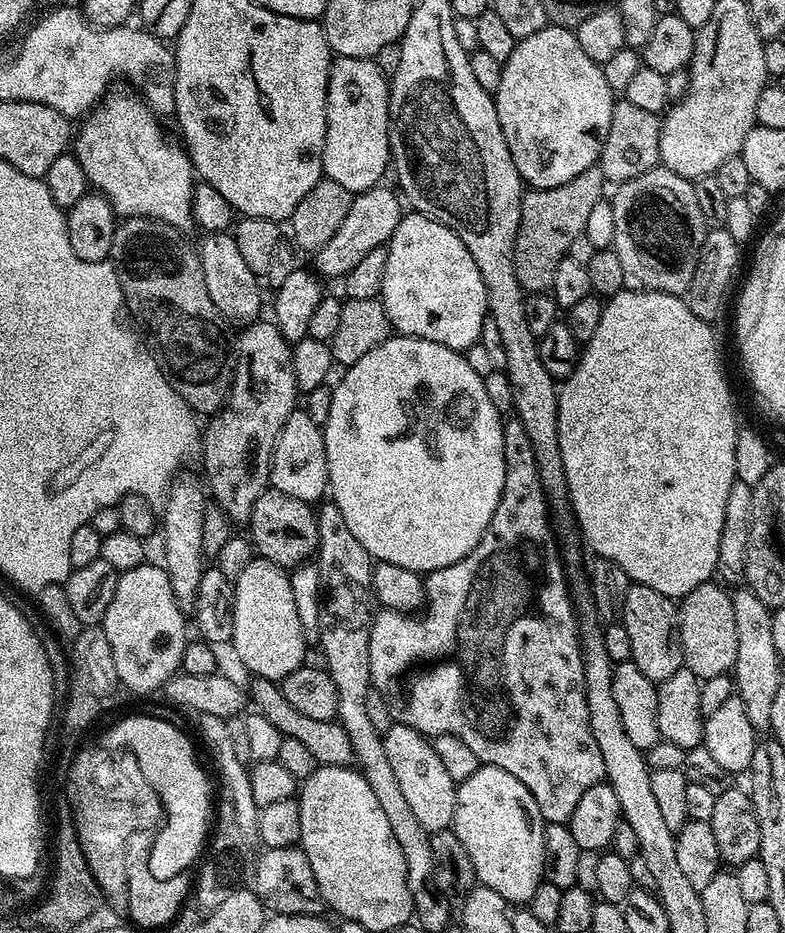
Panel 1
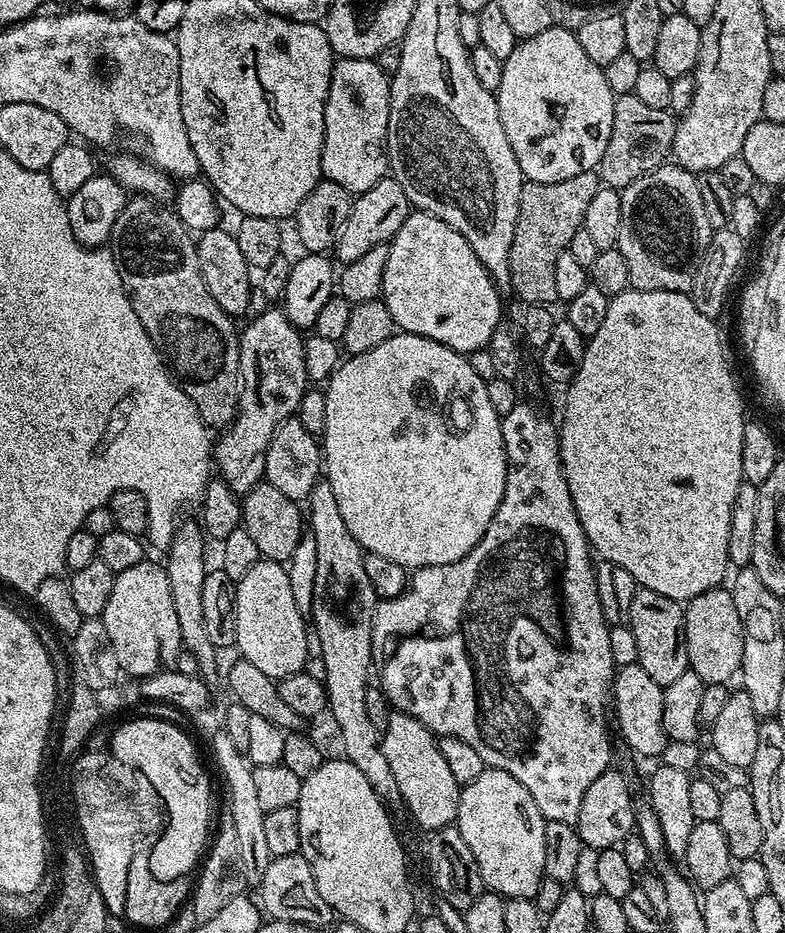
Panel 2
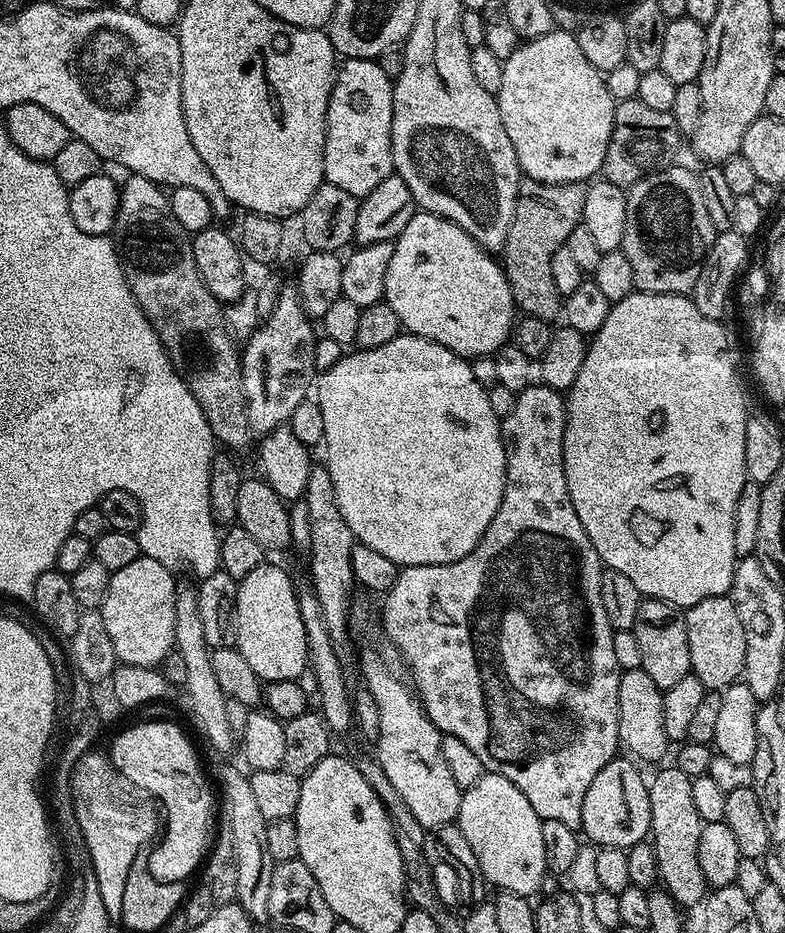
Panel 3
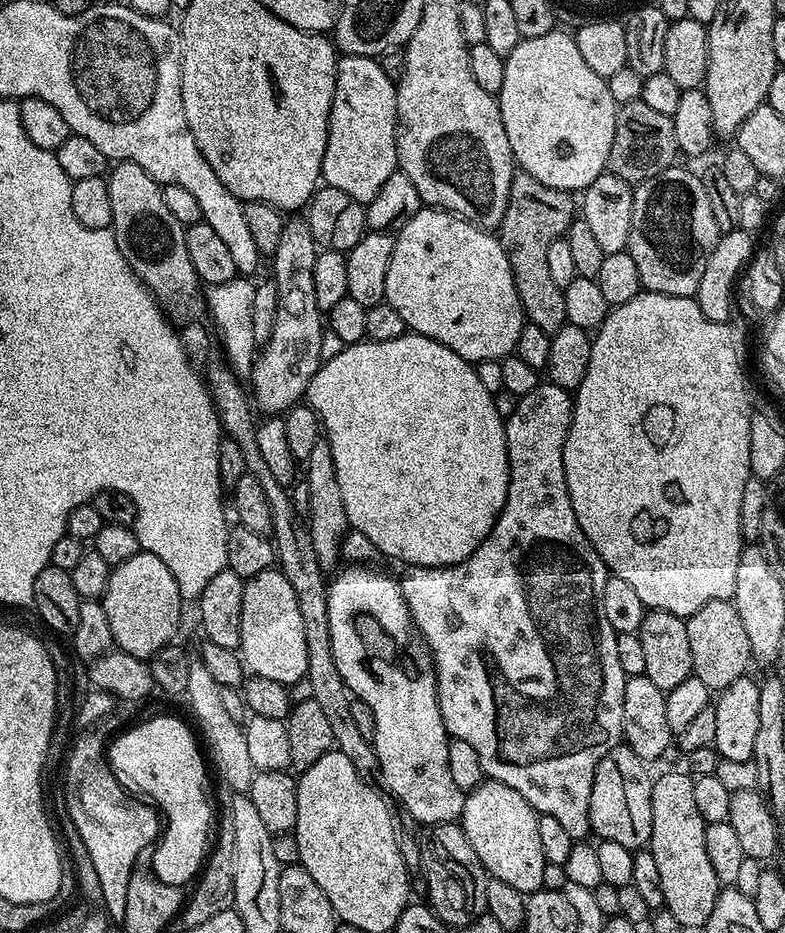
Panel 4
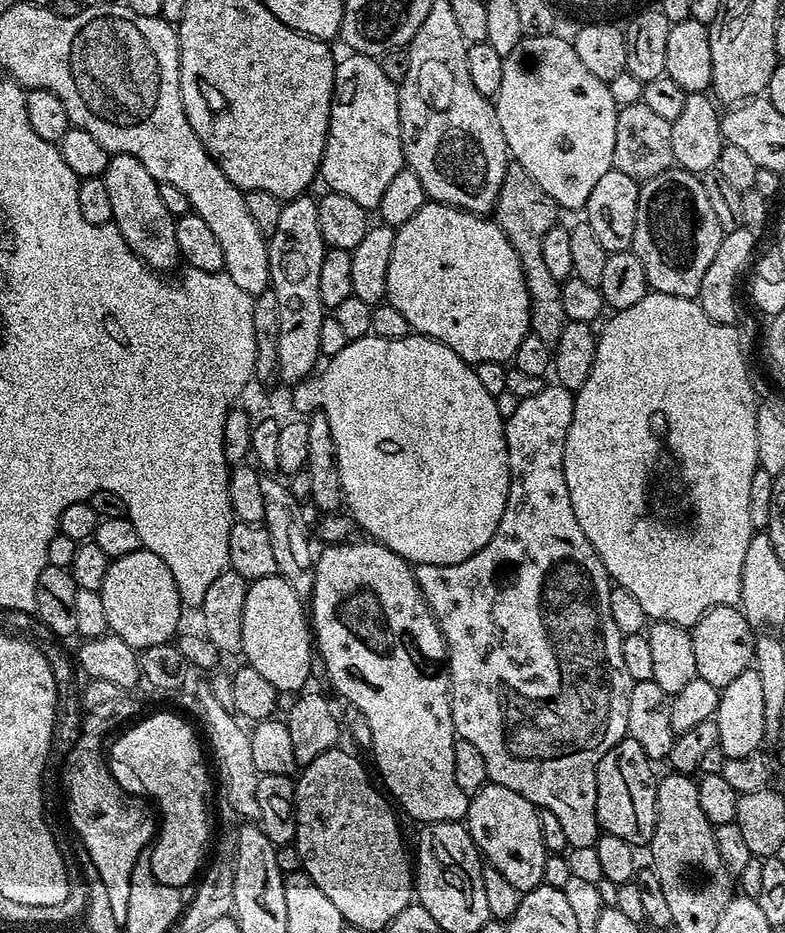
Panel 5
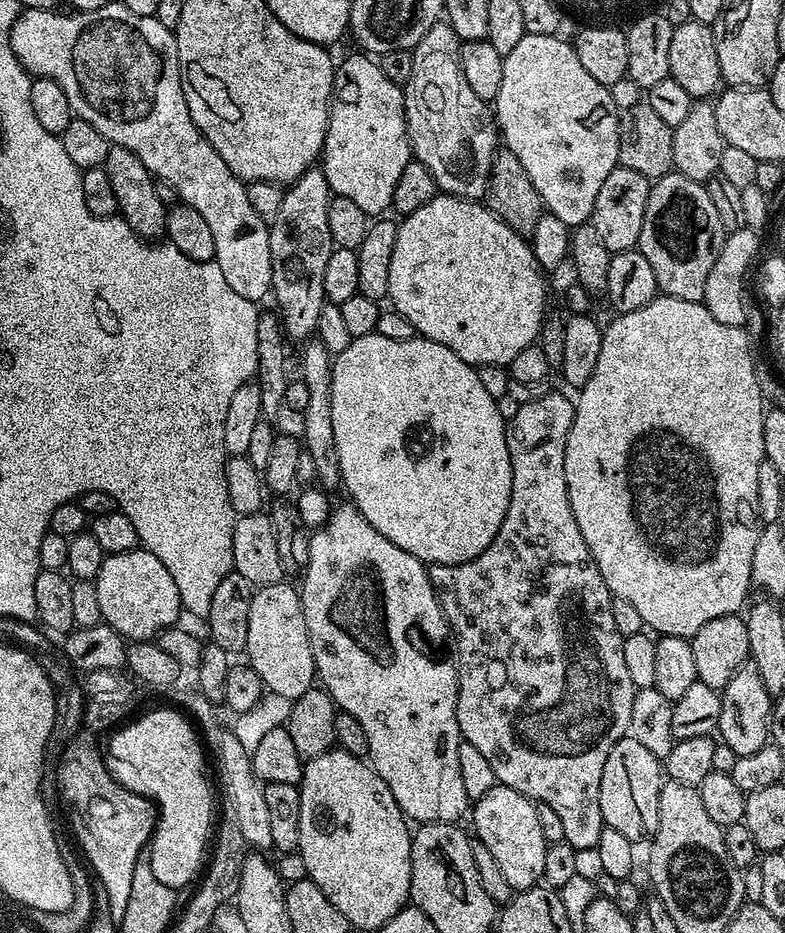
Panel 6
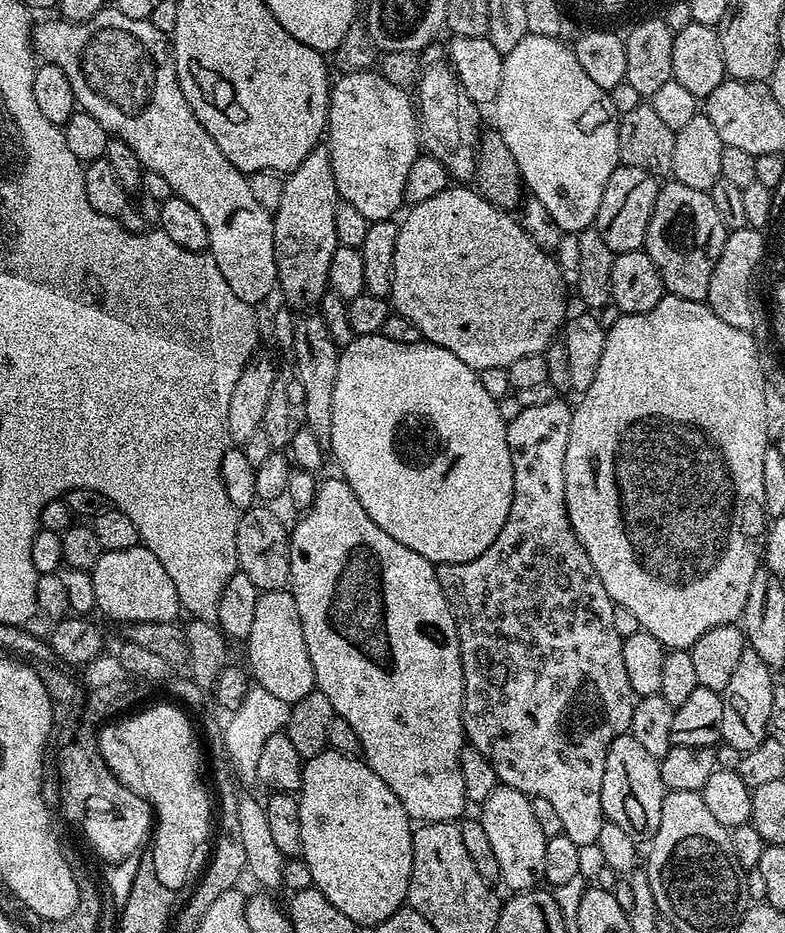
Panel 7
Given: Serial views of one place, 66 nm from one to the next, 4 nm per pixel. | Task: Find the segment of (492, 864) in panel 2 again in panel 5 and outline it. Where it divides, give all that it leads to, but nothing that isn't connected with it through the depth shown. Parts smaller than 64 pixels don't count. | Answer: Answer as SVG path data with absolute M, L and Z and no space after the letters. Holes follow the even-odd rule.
M486 783L479 792L469 799L466 823L476 847L480 849L481 857L491 867L496 868L498 874L502 874L502 878L508 879L510 886L514 886L523 894L545 883L543 867L546 865L550 853L544 848L538 809L535 804L531 804L526 798L522 798L522 794L518 794L501 784Z

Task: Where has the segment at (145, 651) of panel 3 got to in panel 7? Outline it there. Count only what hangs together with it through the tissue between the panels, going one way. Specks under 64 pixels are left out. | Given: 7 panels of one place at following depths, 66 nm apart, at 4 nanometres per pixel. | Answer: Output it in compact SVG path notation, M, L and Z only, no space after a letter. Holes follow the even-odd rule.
M137 546L130 550L104 551L91 573L96 608L104 611L110 619L120 620L121 625L173 622L176 615L181 615L178 590L174 590L170 574L166 574L162 562L158 562L148 548Z

